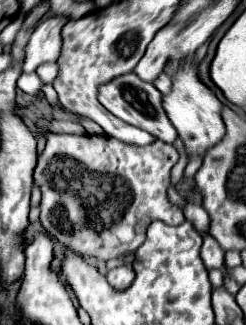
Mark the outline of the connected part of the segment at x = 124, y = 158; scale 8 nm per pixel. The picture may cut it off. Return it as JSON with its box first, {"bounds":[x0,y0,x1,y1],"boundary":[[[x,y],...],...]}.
{"bounds":[34,135,184,261],"boundary":[[[48,135],[34,169],[34,181],[42,191],[42,227],[56,241],[86,257],[110,261],[136,251],[152,221],[160,219],[168,225],[184,221],[182,207],[174,207],[166,197],[170,169],[178,159],[174,145],[158,141],[138,147],[110,137]]]}

